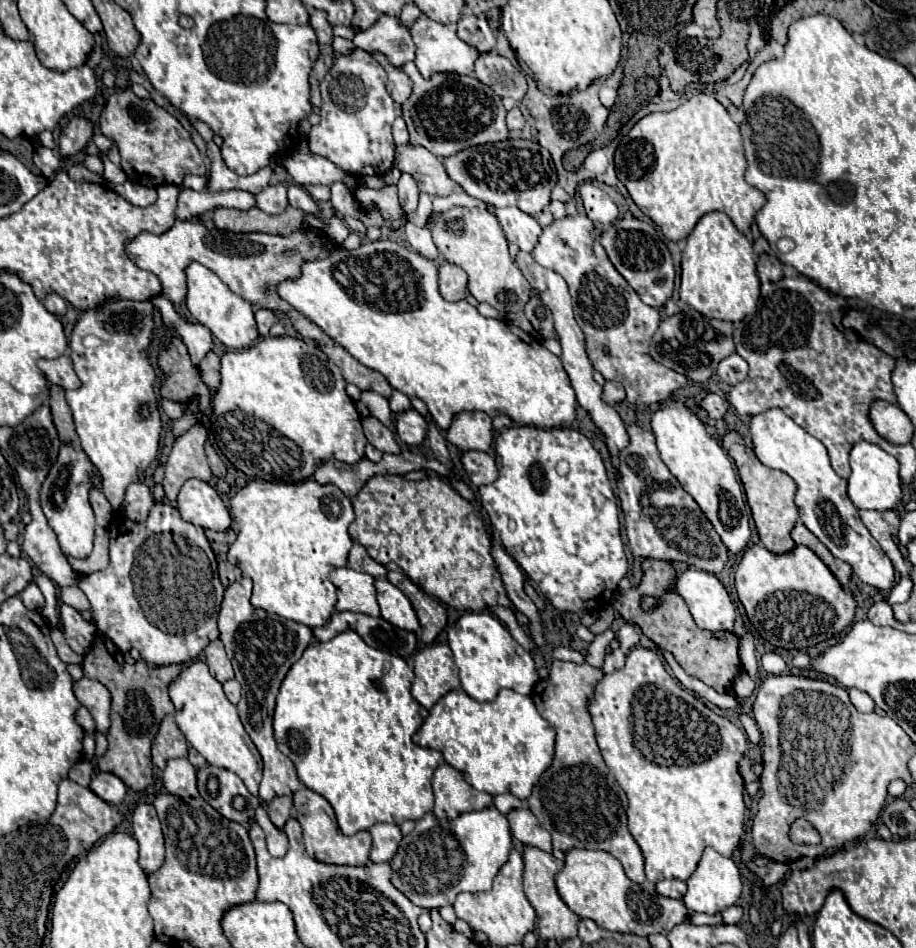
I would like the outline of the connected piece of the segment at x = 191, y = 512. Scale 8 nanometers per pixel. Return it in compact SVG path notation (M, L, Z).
M190 478L180 488L178 510L186 522L210 530L226 530L232 522L230 512L218 492L208 482L198 478Z

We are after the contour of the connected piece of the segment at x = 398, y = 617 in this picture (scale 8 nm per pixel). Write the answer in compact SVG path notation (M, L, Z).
M378 578L374 582L374 588L384 620L388 620L398 628L420 632L420 622L416 618L416 612L400 588L392 586L392 582L388 582L386 578Z

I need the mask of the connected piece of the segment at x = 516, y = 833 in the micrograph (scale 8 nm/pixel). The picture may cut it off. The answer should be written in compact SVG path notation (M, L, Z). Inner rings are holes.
M528 808L510 810L506 818L510 822L510 830L516 840L520 840L522 844L528 844L528 846L536 846L544 852L552 852L550 834L540 826L536 816Z

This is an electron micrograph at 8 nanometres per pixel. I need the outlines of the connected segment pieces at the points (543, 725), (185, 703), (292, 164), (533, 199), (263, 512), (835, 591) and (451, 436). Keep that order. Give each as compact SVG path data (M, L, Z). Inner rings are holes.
M452 690L436 702L428 718L414 734L414 742L424 748L440 750L444 760L462 772L462 776L476 788L492 796L496 794L514 794L524 800L532 794L532 786L540 780L544 770L552 764L554 758L554 738L556 730L540 716L530 696L522 696L514 690L500 690L492 702L476 702L464 690Z
M196 658L188 664L182 664L182 670L170 684L168 692L176 706L176 724L186 740L208 760L208 764L232 770L242 778L246 788L258 796L258 784L262 780L260 755L238 718L236 706L226 698L222 684L208 672L206 662ZM256 757L260 766L256 764Z
M306 144L298 148L298 152L284 156L282 164L286 166L288 174L294 178L296 184L308 186L308 184L334 184L348 178L348 172L340 170L334 162L328 162L328 158L320 158L318 154L312 154Z
M508 138L504 142L466 148L444 160L448 176L470 196L496 208L516 204L522 212L536 216L550 204L552 188L558 184L556 166L546 148L534 140Z
M312 478L292 484L252 480L232 496L230 512L238 520L240 532L228 550L228 560L252 578L252 606L310 628L324 626L336 604L336 588L328 574L334 566L346 566L348 552L352 548L348 526L354 522L354 508L350 498L342 490L336 490L336 486L320 486Z
M762 544L750 546L736 568L736 592L752 626L778 648L816 646L840 636L854 622L854 596L808 546L796 546L786 554L774 554Z
M460 412L448 430L448 442L458 450L490 450L492 444L492 418L484 412Z

